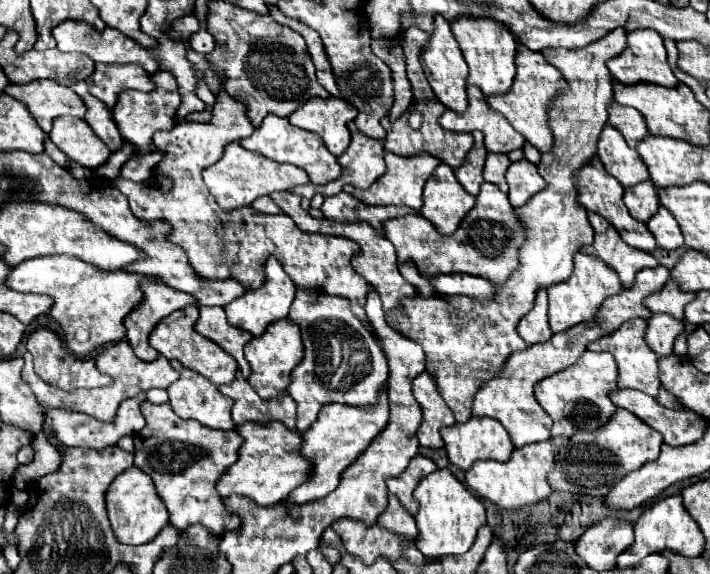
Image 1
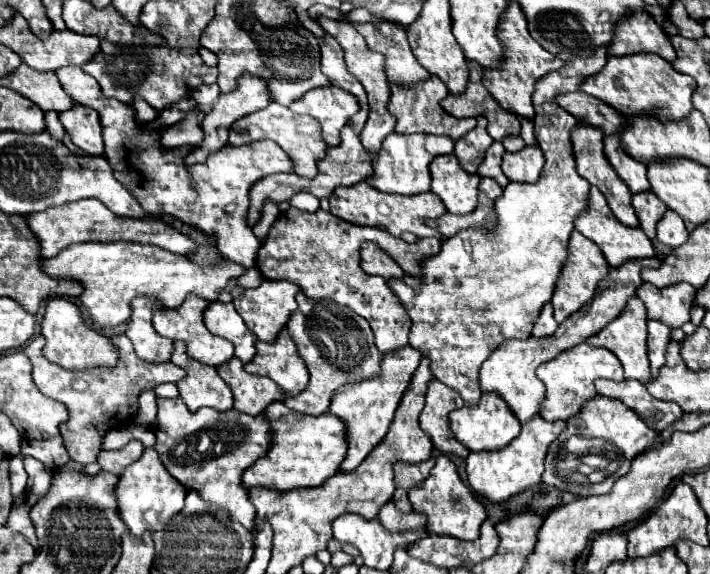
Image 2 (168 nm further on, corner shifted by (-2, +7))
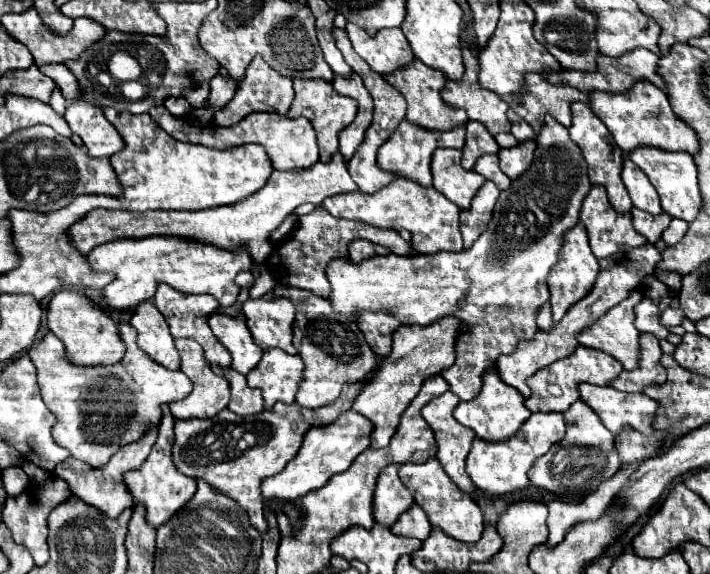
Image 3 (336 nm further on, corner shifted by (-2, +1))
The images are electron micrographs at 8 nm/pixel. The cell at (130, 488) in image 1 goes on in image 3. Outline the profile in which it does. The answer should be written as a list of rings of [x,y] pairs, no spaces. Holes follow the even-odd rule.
[[[168,403],[162,405],[162,421],[158,425],[158,439],[154,443],[154,449],[150,453],[150,457],[144,461],[144,465],[136,471],[128,471],[124,475],[124,483],[134,499],[134,505],[144,505],[146,507],[146,521],[152,527],[160,527],[164,525],[180,507],[184,507],[192,495],[196,493],[196,481],[192,481],[190,477],[184,477],[182,473],[176,473],[176,467],[172,465],[172,443],[174,443],[174,433],[172,433],[172,413],[168,409]]]

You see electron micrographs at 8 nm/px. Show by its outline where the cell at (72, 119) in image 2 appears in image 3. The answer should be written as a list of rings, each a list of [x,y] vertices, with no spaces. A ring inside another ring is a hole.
[[[86,101],[68,103],[64,119],[72,133],[84,141],[90,157],[110,157],[124,147],[124,141],[112,123],[106,121],[104,113]]]

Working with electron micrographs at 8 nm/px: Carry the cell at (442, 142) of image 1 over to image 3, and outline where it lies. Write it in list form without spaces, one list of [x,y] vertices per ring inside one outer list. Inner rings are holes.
[[[414,61],[412,67],[406,67],[406,69],[398,69],[394,73],[388,73],[384,75],[384,79],[394,87],[398,89],[404,99],[408,101],[408,113],[406,113],[406,121],[422,127],[422,129],[430,129],[430,131],[450,131],[458,125],[466,125],[468,123],[468,115],[460,109],[452,109],[448,105],[444,105],[442,97],[440,97],[440,91],[446,83],[444,75],[440,71],[434,71],[434,69],[428,69],[422,61]]]

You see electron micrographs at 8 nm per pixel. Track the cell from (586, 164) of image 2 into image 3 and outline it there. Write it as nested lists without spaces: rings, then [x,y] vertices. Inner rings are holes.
[[[572,103],[572,127],[570,127],[570,137],[572,141],[582,149],[582,155],[588,163],[588,179],[592,185],[604,185],[608,191],[610,205],[618,213],[630,213],[632,211],[632,201],[628,197],[628,191],[624,189],[620,181],[620,163],[622,163],[622,153],[612,145],[612,135],[608,133],[606,125],[592,113],[592,109],[584,103]]]

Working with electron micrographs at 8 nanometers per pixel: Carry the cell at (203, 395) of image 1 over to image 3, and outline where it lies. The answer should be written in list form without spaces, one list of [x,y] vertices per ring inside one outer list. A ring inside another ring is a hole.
[[[176,339],[176,349],[180,353],[180,359],[182,359],[182,365],[180,365],[180,371],[190,377],[194,389],[190,395],[186,395],[184,399],[176,401],[170,405],[170,411],[176,419],[190,419],[190,417],[196,417],[196,419],[210,419],[214,417],[218,411],[226,409],[228,407],[228,401],[230,401],[230,389],[228,389],[228,381],[224,381],[222,377],[216,377],[210,369],[210,365],[204,361],[204,351],[200,349],[200,345],[192,339]]]

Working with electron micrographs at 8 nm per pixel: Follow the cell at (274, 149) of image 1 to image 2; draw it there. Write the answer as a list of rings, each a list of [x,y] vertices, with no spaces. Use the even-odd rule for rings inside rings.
[[[270,103],[262,111],[256,111],[252,115],[240,117],[230,127],[230,135],[228,135],[230,145],[246,145],[246,143],[260,141],[260,139],[276,141],[286,151],[290,161],[294,163],[294,173],[296,175],[316,177],[316,163],[326,153],[326,143],[320,137],[320,125],[316,123],[316,119],[312,119],[310,115],[296,115],[288,107],[282,107],[278,103]]]

